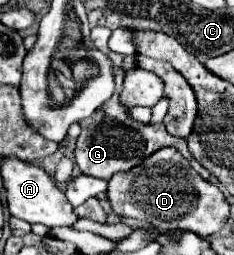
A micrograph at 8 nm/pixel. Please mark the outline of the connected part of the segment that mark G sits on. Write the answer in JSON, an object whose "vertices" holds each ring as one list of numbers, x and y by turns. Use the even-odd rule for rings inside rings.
{"vertices":[[97,26,93,28,91,32,91,40,95,44,95,48,103,50,109,54,109,58,113,60,113,70,115,70,115,82,117,82,117,88,115,88,115,94,99,108,95,110,95,114,91,114,89,118,85,118,81,122,81,134,77,138,77,146,75,146,75,162,77,166,81,168,83,174,87,176,95,176,95,178,105,178,109,180,115,172,121,172,121,170,129,170,131,166,137,166,141,164,149,154,153,154,155,150,163,148,163,146,175,146,185,158,189,158,191,166,205,178,209,180,209,170,203,168,199,162,195,162,195,158,191,158,191,152,187,150,187,140,185,138,175,138,171,134,167,134,165,126,163,124,143,124,143,122,137,122,131,118,131,112,129,108,121,106,119,102,119,94,121,94,121,88,123,88,123,78,125,78,125,70,121,68,123,64,123,54,115,54,113,50,109,50,107,46,107,40,111,36,111,30,103,28,103,26]]}

